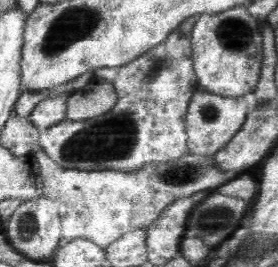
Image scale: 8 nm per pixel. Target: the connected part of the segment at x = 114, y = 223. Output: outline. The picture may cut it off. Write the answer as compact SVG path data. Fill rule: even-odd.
M40 149L32 156L42 175L42 196L57 202L60 207L60 226L63 241L77 238L93 240L106 248L133 229L150 226L173 201L194 193L217 189L237 177L237 170L220 170L211 154L188 152L169 162L150 162L139 170L80 171L61 168L49 160Z

